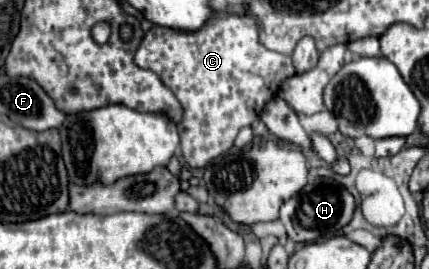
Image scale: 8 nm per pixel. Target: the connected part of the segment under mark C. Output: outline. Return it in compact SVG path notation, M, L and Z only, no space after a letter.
M214 16L198 32L152 26L142 38L134 54L134 62L140 68L152 70L182 104L184 118L178 124L178 134L182 144L182 156L190 168L204 168L210 160L232 148L238 130L250 126L260 116L264 104L278 94L280 84L288 76L294 76L290 56L272 52L258 42L258 26L256 20L250 16Z

